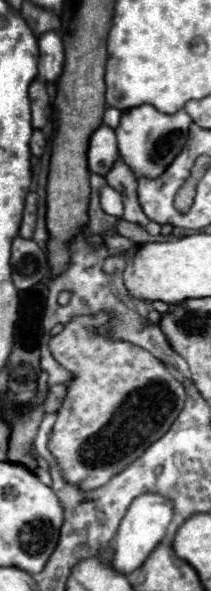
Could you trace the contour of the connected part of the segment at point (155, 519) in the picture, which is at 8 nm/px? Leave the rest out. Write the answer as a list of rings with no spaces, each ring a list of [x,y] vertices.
[[[152,492],[138,496],[130,504],[126,516],[122,518],[122,522],[118,526],[118,532],[116,532],[116,538],[112,544],[112,548],[116,550],[114,558],[112,558],[112,566],[122,574],[130,574],[132,570],[136,570],[148,558],[148,554],[156,548],[156,544],[164,538],[168,524],[172,520],[172,514],[174,514],[172,500],[168,500],[160,494],[152,494]]]

